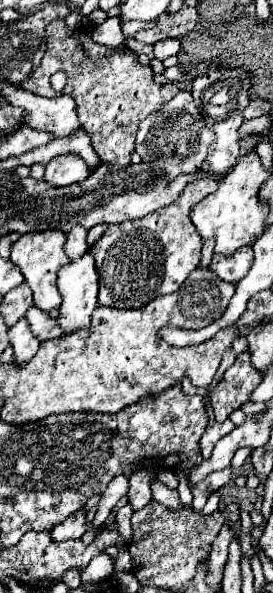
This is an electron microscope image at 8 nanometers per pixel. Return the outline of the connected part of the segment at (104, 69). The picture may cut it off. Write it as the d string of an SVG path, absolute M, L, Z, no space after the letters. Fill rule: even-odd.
M53 20L45 28L45 40L47 48L41 58L41 64L37 70L25 78L19 86L23 90L29 90L33 94L55 98L55 96L75 96L79 106L78 117L82 126L91 138L92 146L99 158L105 164L113 166L127 166L131 162L131 152L135 148L135 132L139 122L149 116L151 112L157 112L161 104L169 102L179 88L173 84L161 86L153 80L151 66L143 66L139 62L137 52L131 48L109 48L93 42L89 26L83 24L75 30L67 28L65 20ZM53 72L67 72L67 86L61 92L55 92L51 88L51 74Z

